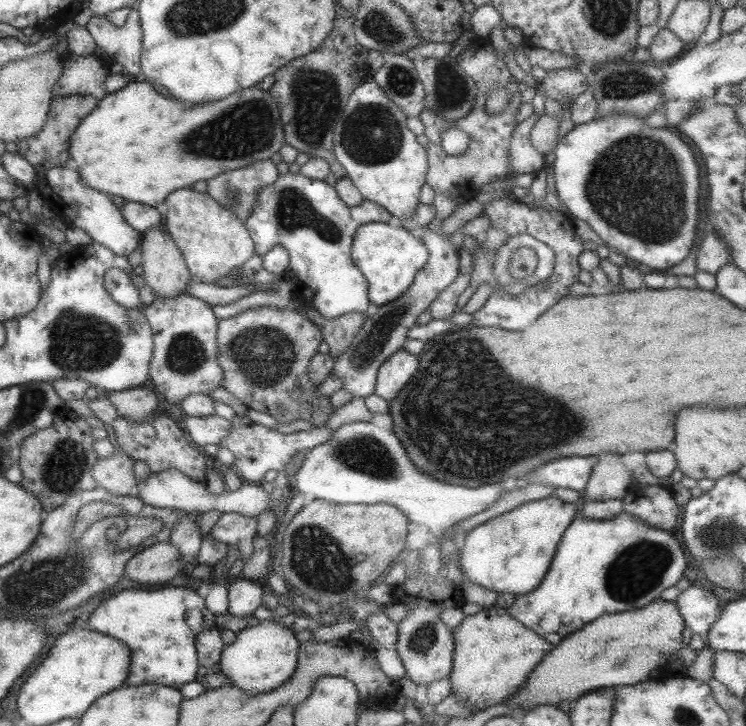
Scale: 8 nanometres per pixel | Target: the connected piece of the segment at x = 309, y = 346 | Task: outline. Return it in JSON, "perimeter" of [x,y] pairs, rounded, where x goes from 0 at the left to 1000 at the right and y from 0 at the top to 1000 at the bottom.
{"perimeter":[[[387,423],[331,424],[318,435],[292,439],[290,474],[291,503],[298,511],[295,532],[315,550],[323,551],[323,556],[328,556],[332,563],[353,567],[373,585],[387,585],[393,580],[405,579],[416,581],[420,588],[433,588],[449,563],[441,558],[441,547],[426,544],[426,530],[420,529],[412,518],[414,499],[425,486],[425,477],[430,468],[432,460],[425,448]]]}

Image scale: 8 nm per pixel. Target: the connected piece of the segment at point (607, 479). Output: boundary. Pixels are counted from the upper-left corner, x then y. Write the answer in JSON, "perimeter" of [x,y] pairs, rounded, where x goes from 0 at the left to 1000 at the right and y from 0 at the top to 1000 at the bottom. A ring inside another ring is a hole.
{"perimeter":[[[808,625],[795,640],[779,682],[786,689],[835,687],[843,676],[847,657],[830,634],[830,625]]]}

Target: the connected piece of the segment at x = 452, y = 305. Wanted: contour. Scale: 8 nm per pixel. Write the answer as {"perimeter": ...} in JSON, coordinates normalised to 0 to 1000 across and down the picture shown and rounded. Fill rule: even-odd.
{"perimeter":[[[622,342],[614,344],[615,361],[614,375],[610,386],[588,401],[583,413],[575,419],[576,437],[579,439],[599,439],[614,421],[611,419],[615,408],[629,393],[630,376],[633,373],[631,350]]]}

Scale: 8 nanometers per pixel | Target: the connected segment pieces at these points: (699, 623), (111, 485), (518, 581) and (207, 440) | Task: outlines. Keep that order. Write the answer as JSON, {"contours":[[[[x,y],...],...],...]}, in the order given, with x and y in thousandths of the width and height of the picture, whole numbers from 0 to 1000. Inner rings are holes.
{"contours":[[[[925,804],[921,811],[910,815],[903,826],[916,857],[929,875],[944,879],[949,868],[964,851],[964,826],[956,814]]],[[[154,614],[154,625],[130,632],[122,645],[129,669],[153,683],[181,680],[182,658],[178,653],[180,632]]],[[[740,680],[725,689],[693,696],[682,705],[661,711],[635,725],[625,733],[611,763],[613,778],[621,789],[621,799],[631,800],[665,817],[681,815],[688,820],[700,820],[717,813],[728,799],[732,785],[736,785],[735,780],[741,771],[747,748],[752,744],[757,727],[771,713],[771,702],[773,702],[771,691],[753,691]]],[[[284,572],[275,574],[253,574],[245,579],[245,592],[252,603],[264,616],[271,617],[275,612],[294,612],[294,607],[304,599],[308,590],[308,580]]]]}

